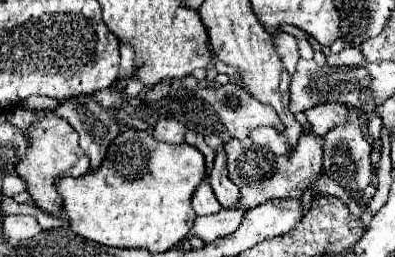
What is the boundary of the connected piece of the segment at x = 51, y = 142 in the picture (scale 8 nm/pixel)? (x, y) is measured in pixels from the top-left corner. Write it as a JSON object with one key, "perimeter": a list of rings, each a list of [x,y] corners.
{"perimeter":[[[46,116],[40,120],[34,120],[24,134],[28,136],[28,152],[24,156],[24,160],[20,160],[20,164],[16,166],[18,176],[26,182],[26,190],[30,192],[34,204],[48,214],[56,214],[62,210],[62,198],[56,192],[56,180],[62,176],[82,176],[90,170],[90,160],[86,156],[86,152],[80,148],[78,144],[78,134],[76,130],[62,120],[60,116]]]}

